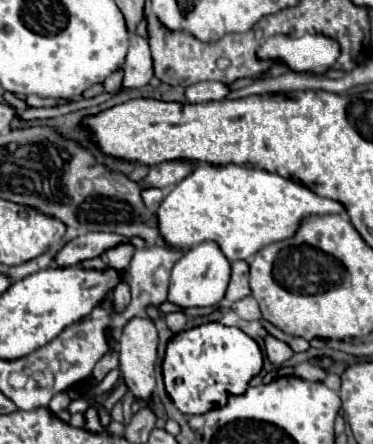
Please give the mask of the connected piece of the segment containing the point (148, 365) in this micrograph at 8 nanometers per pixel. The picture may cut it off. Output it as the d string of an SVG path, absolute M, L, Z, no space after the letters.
M150 317L130 319L118 341L122 377L136 399L150 399L154 391L154 361L158 331Z

